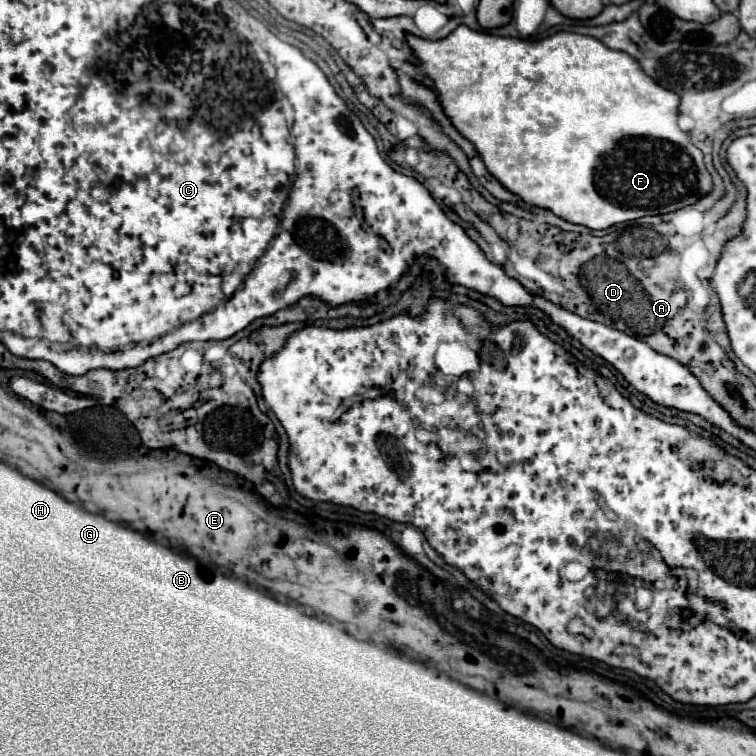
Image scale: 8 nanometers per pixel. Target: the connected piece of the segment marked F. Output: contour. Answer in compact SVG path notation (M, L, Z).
M457 26L447 38L441 40L423 40L413 34L407 36L407 44L413 52L415 68L417 72L433 82L433 90L437 92L439 104L445 112L445 116L451 120L451 124L457 128L457 132L467 138L479 156L483 158L487 170L495 180L501 182L501 186L515 196L519 196L523 202L551 210L559 218L571 222L571 224L581 224L593 230L603 230L613 224L621 224L627 220L637 220L641 216L653 216L653 214L665 214L673 212L679 208L685 208L689 204L695 204L699 198L703 198L711 190L711 176L705 170L703 164L703 154L697 146L691 144L689 136L677 126L677 106L679 106L679 96L671 90L661 88L657 82L653 82L639 66L635 58L631 58L625 52L611 50L599 40L591 36L581 36L573 32L557 32L553 36L541 38L541 40L521 40L521 38L503 38L503 36L493 36L487 32L477 32L467 26Z

